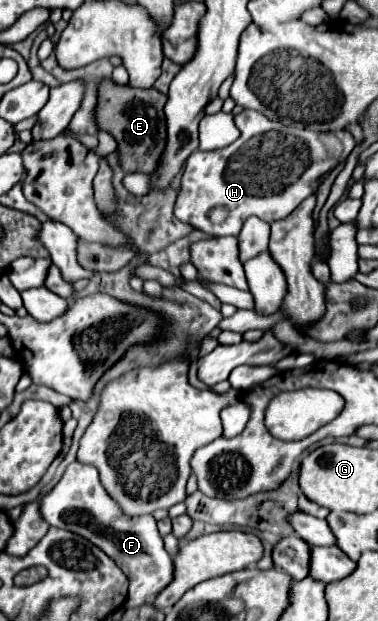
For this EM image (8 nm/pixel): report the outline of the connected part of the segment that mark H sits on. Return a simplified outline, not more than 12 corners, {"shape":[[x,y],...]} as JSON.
{"shape":[[234,116],[186,160],[176,218],[236,236],[286,218],[356,146],[348,132]]}

